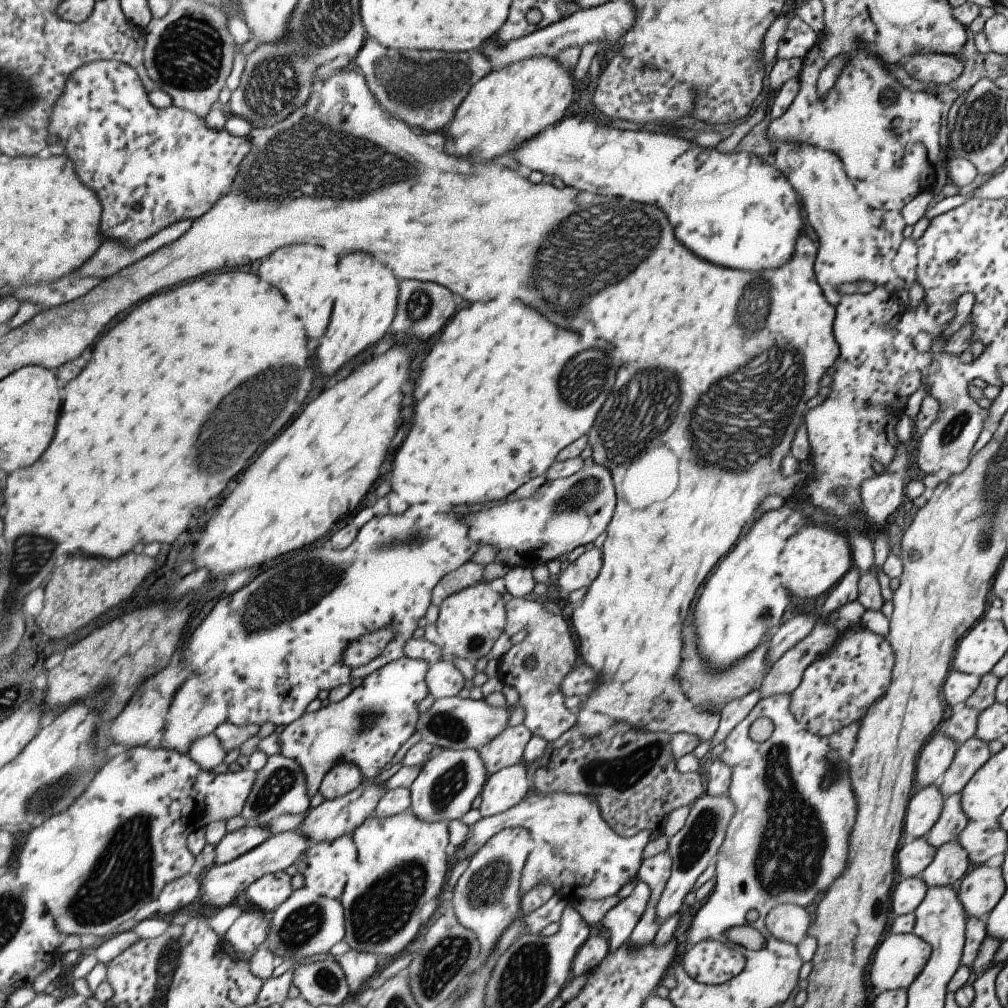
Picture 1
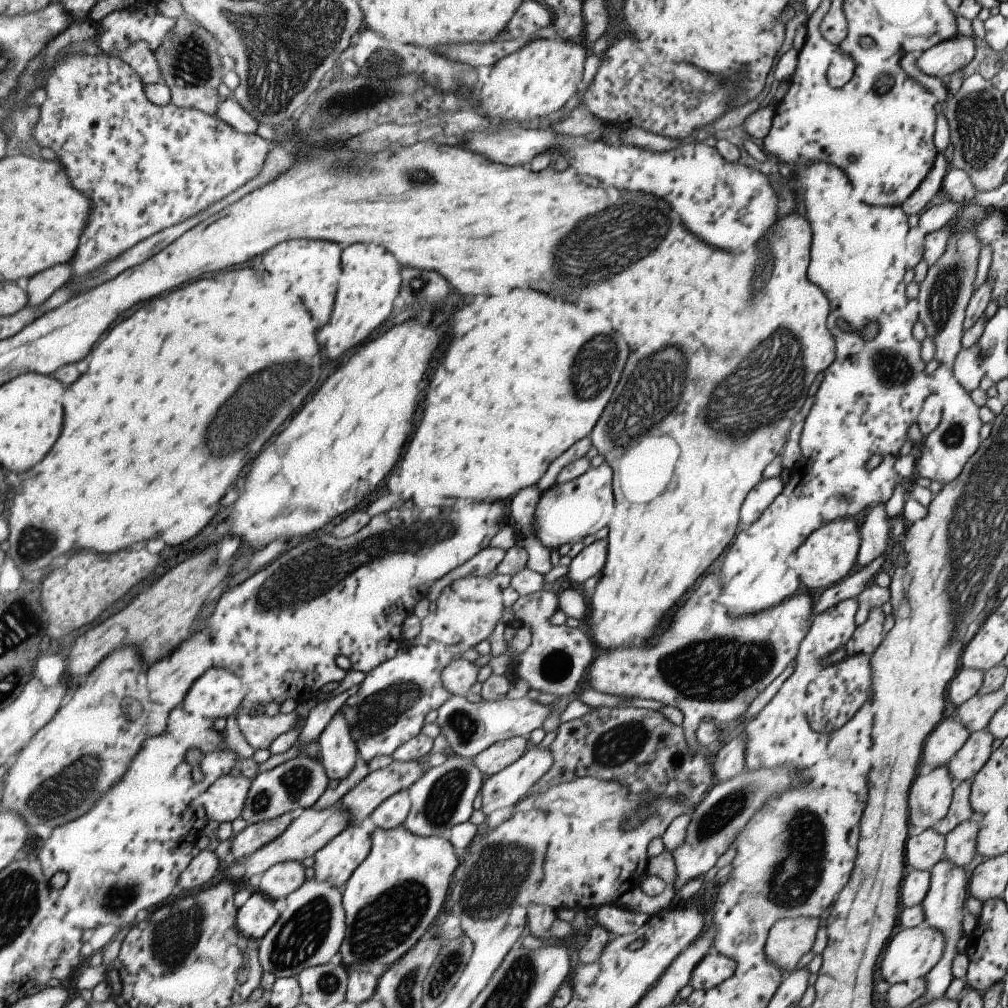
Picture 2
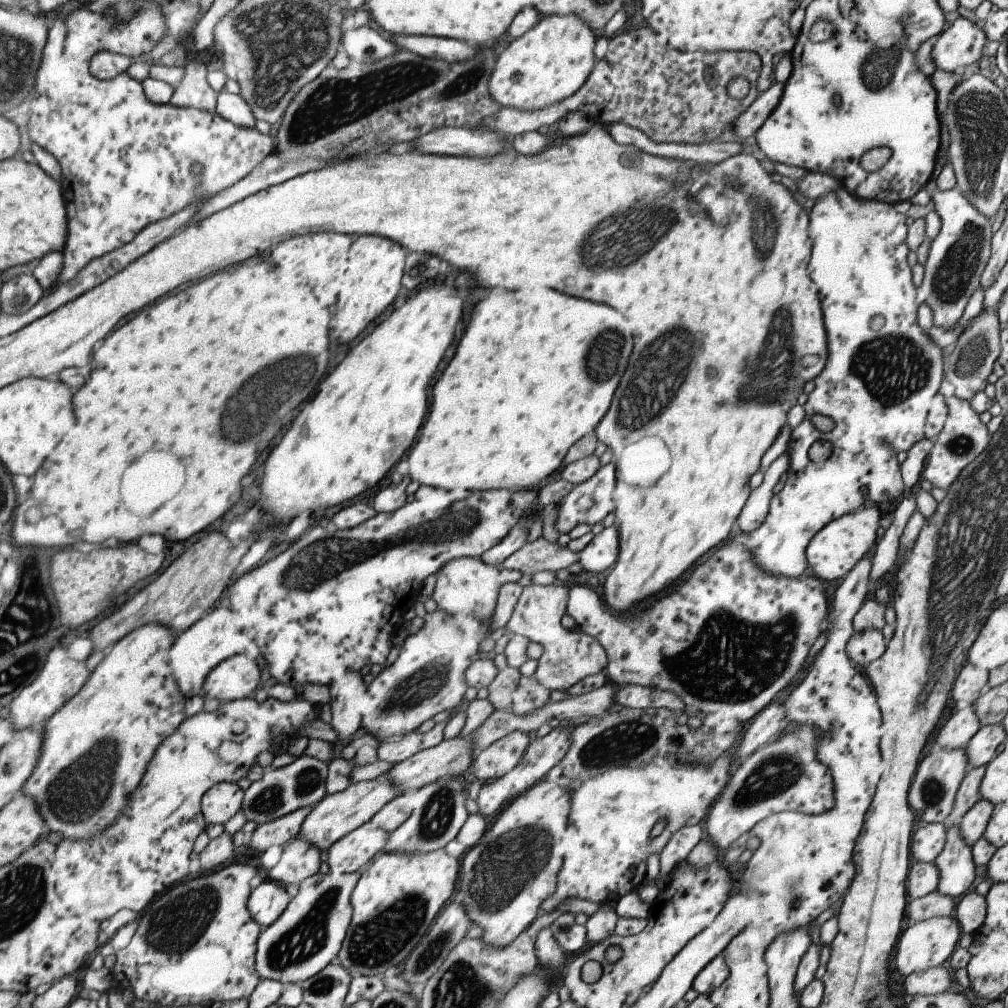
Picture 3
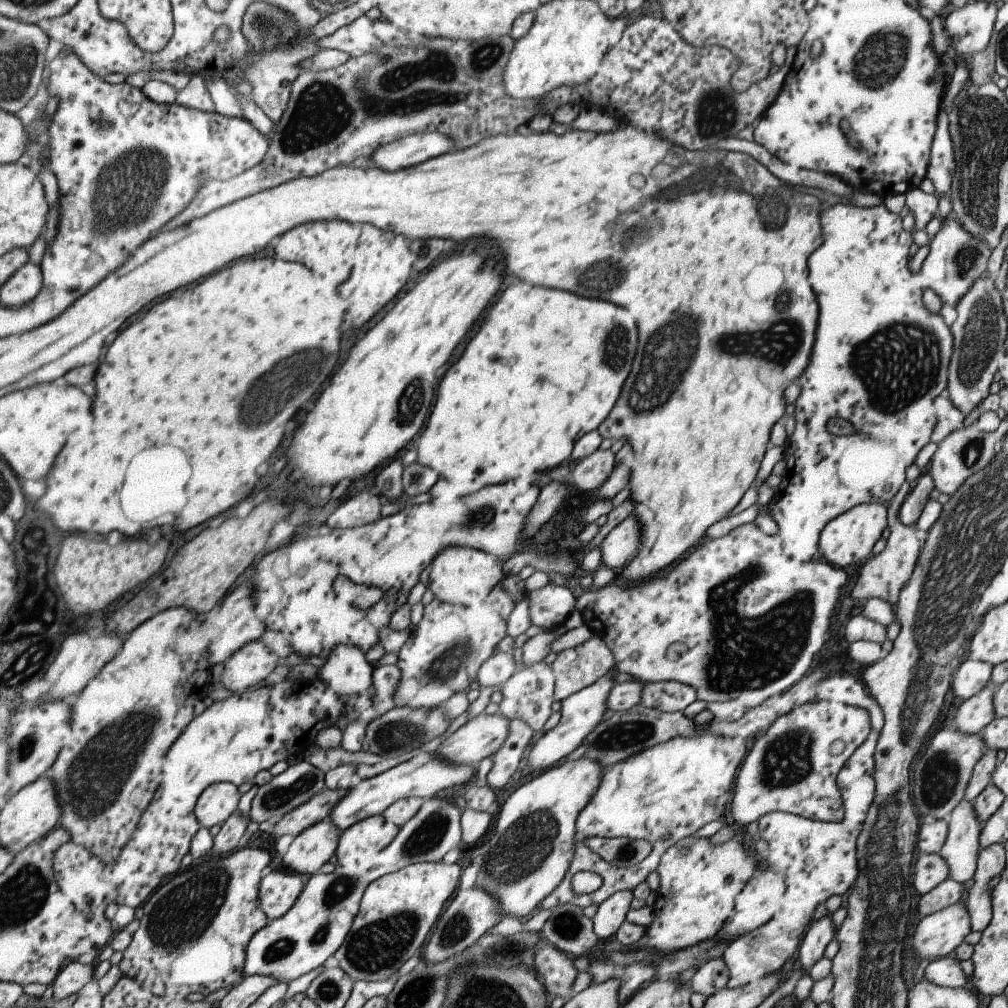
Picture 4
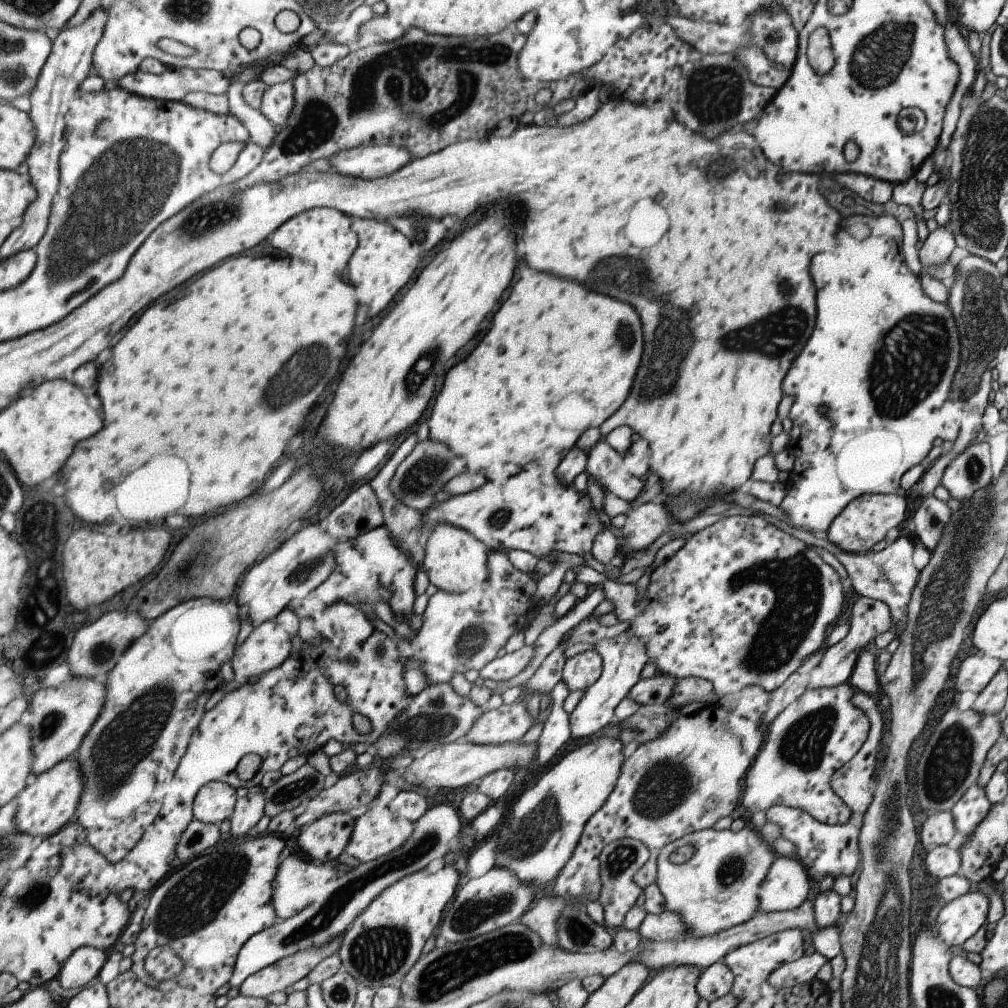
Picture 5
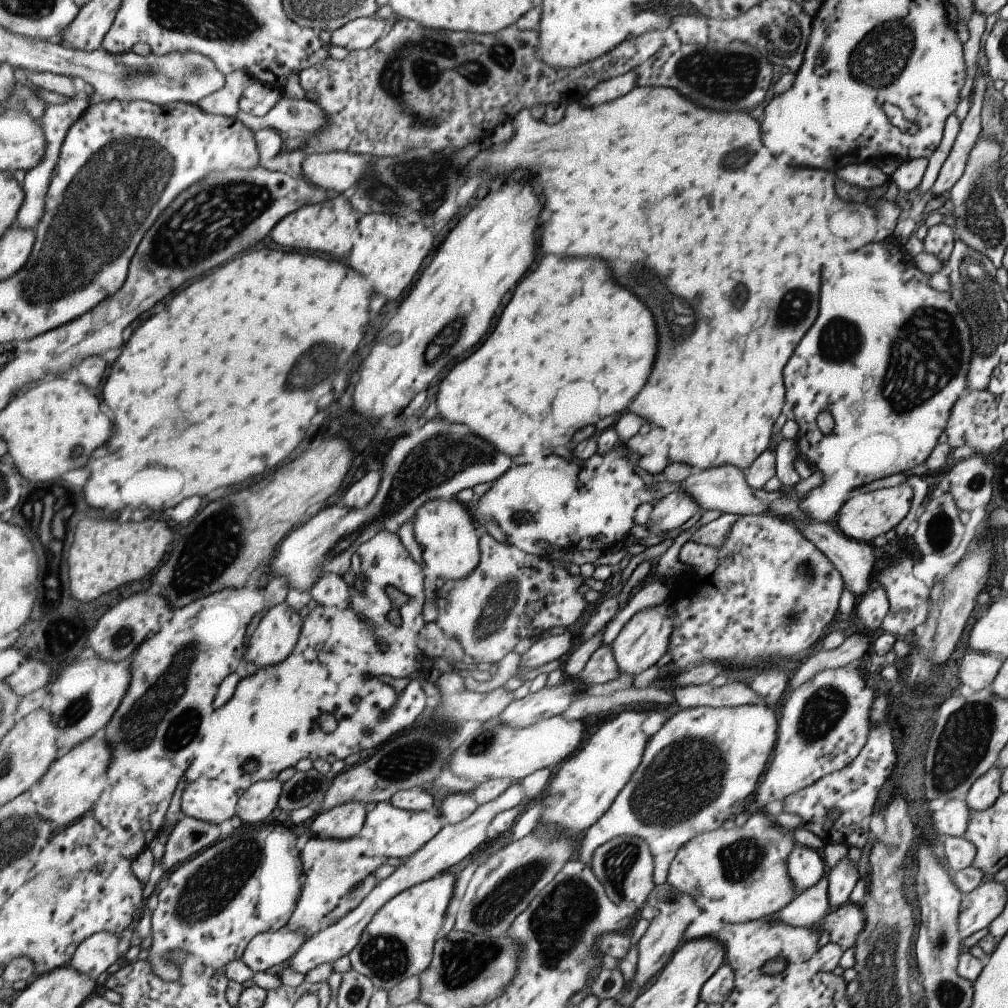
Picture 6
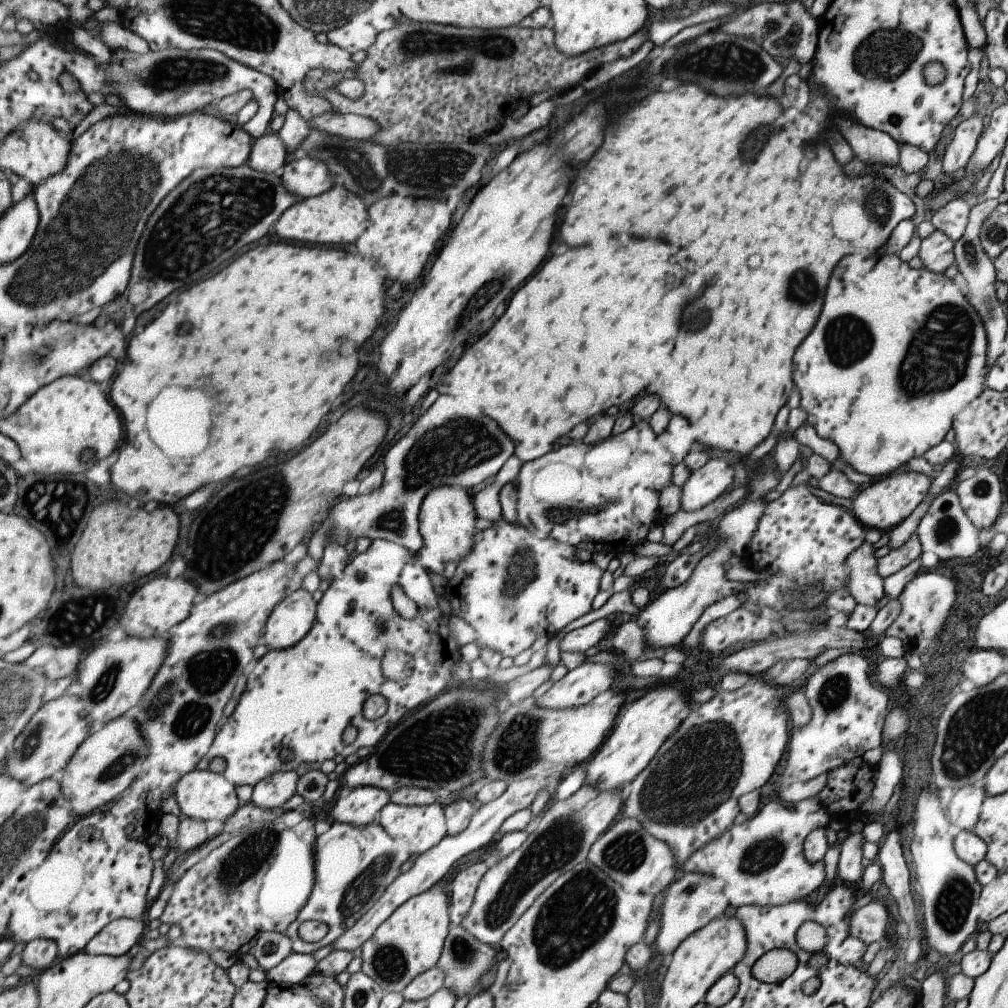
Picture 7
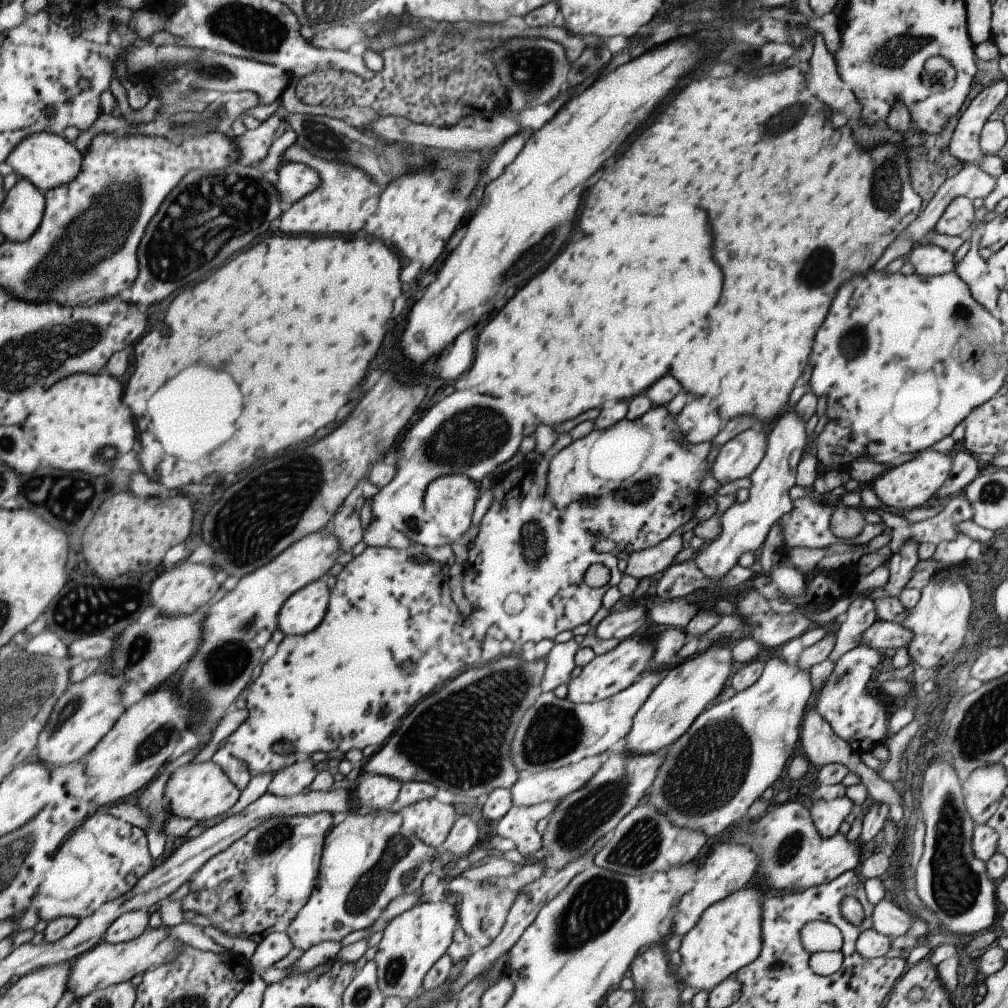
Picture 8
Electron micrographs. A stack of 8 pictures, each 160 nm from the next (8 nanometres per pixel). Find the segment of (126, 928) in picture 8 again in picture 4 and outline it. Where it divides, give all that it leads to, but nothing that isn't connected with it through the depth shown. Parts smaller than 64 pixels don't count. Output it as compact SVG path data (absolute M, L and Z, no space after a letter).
M89 959L70 962L53 982L53 999L67 998L83 990L94 979L95 971Z

